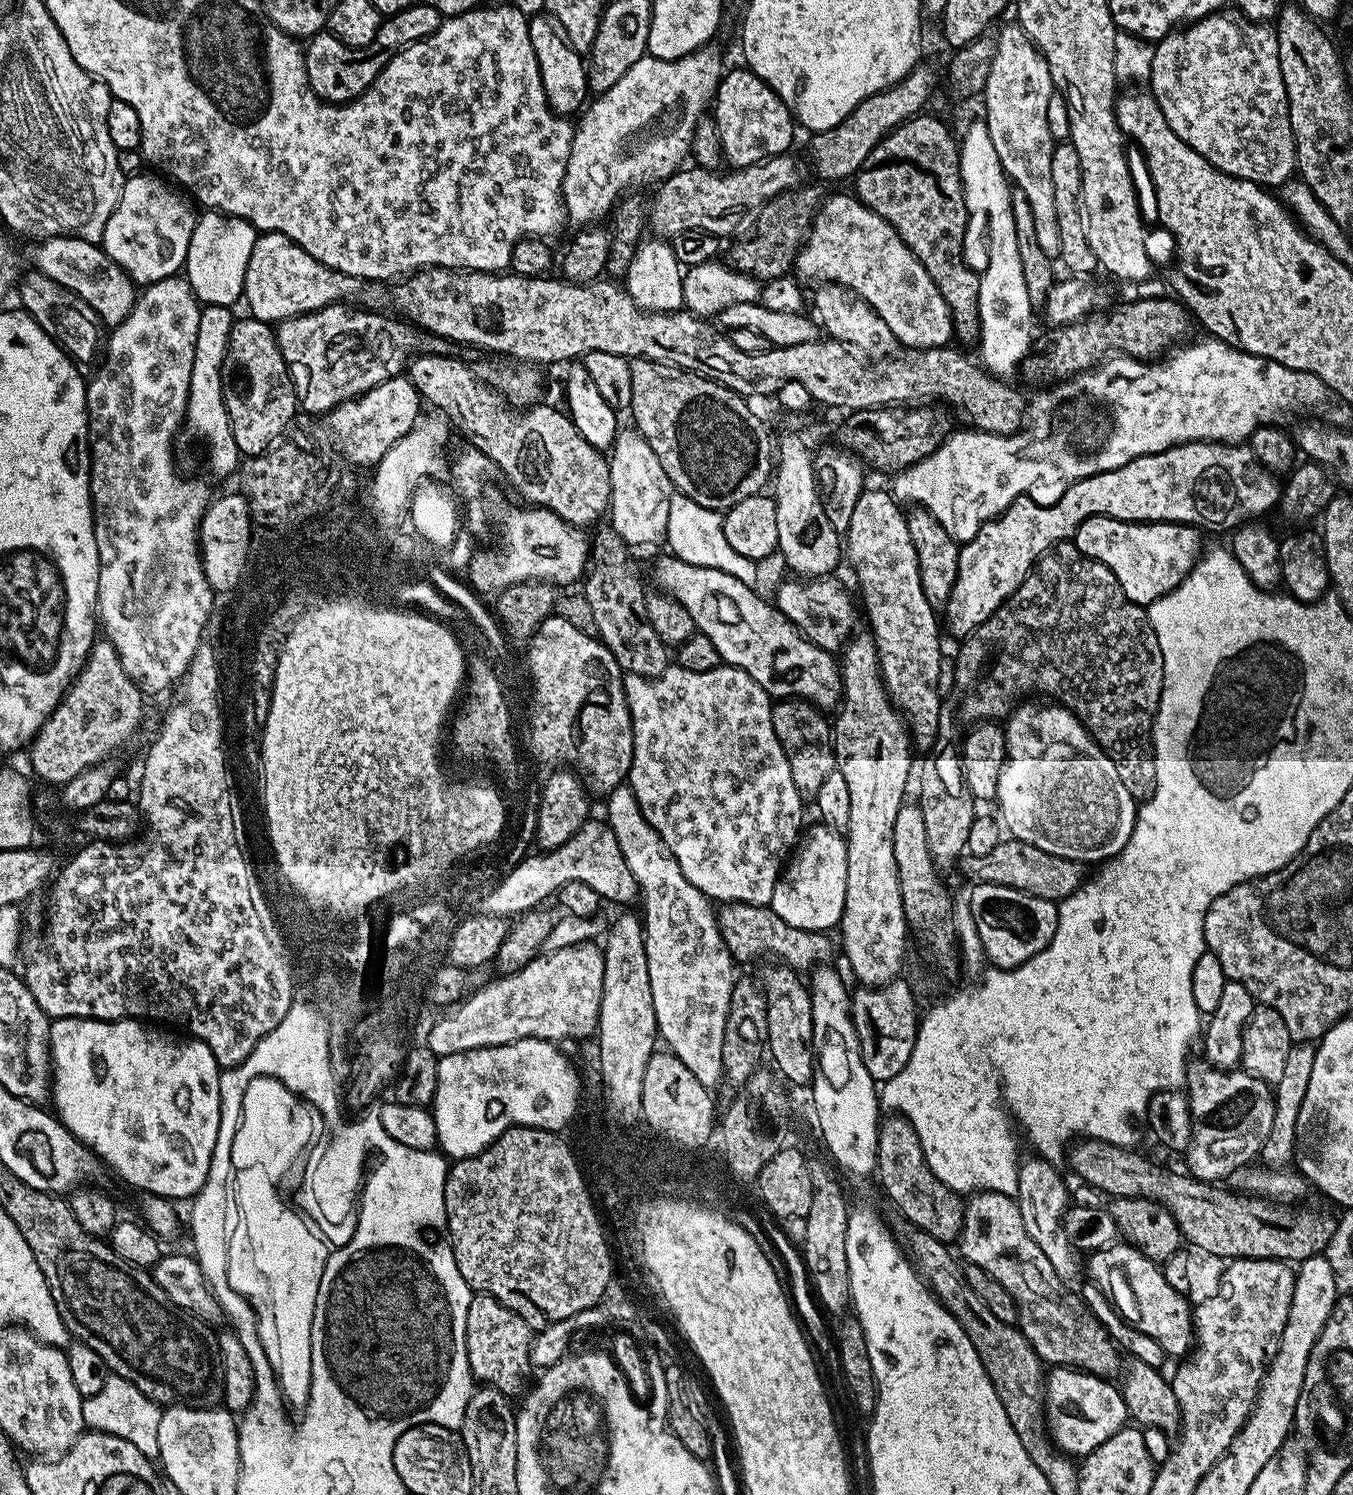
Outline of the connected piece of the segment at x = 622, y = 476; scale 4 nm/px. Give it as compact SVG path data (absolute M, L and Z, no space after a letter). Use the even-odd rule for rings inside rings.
M621 427L610 449L608 469L612 483L612 503L610 505L610 526L629 546L635 544L656 544L665 539L670 522L670 498L673 486L658 462L658 454L650 450L646 438L635 427Z

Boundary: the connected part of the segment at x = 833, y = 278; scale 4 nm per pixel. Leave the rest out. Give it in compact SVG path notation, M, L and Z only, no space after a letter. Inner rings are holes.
M855 195L832 196L829 200L827 197L816 209L812 226L808 229L807 237L796 254L794 270L806 280L814 280L816 284L840 284L853 295L866 301L886 322L886 326L890 327L903 347L917 351L943 348L953 339L952 312L948 309L946 298L942 298L942 294L934 285L929 272L906 246L906 242L902 242L897 232Z

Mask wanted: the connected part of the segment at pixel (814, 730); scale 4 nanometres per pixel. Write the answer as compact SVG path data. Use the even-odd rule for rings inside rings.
M780 698L772 705L774 734L788 755L790 778L794 778L798 794L808 802L815 801L818 786L822 786L829 774L836 771L834 728L829 721L828 724L824 721L824 716L825 713L809 700Z

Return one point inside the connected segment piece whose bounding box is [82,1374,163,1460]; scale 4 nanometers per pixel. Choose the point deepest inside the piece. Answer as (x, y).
(121, 1409)

